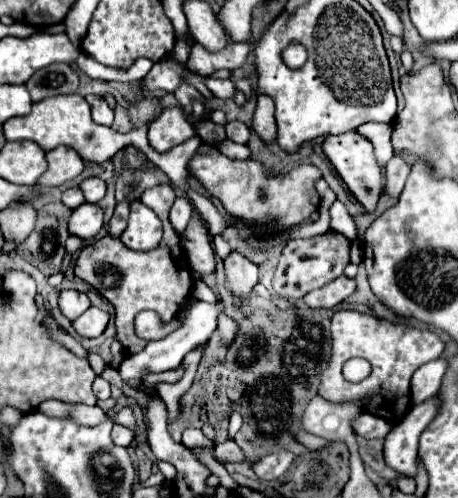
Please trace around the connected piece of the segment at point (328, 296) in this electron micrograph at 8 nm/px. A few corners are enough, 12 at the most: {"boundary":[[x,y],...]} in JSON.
{"boundary":[[347,276],[331,280],[309,292],[311,308],[333,308],[351,296],[355,280]]}

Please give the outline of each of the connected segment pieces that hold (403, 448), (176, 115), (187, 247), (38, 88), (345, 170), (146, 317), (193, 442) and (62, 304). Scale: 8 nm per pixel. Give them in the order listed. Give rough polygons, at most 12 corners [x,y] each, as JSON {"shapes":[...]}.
{"shapes":[[[437,394],[393,424],[385,462],[415,476],[421,432],[437,416]],[[181,106],[163,108],[149,124],[157,152],[197,136]],[[191,217],[181,234],[189,268],[203,279],[215,270],[208,230]],[[63,62],[41,68],[27,80],[33,102],[73,94],[77,72]],[[359,132],[327,136],[323,152],[373,210],[383,170]],[[155,312],[135,318],[135,332],[147,342],[161,340],[181,326],[181,316],[169,324]],[[187,428],[182,434],[182,443],[193,446],[213,446],[197,428]],[[77,290],[59,294],[59,308],[71,322],[91,306]]]}

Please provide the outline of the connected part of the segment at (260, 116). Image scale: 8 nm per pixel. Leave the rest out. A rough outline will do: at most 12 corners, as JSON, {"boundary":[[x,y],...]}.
{"boundary":[[257,98],[251,130],[269,146],[277,138],[273,100]]}

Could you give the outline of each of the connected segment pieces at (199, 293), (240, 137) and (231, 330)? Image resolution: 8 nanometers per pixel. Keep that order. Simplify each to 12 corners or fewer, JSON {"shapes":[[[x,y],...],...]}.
{"shapes":[[[202,280],[196,281],[192,295],[216,303],[218,298]],[[231,121],[225,125],[227,138],[245,144],[245,124]],[[225,312],[217,320],[221,346],[227,350],[237,336],[237,322]]]}

